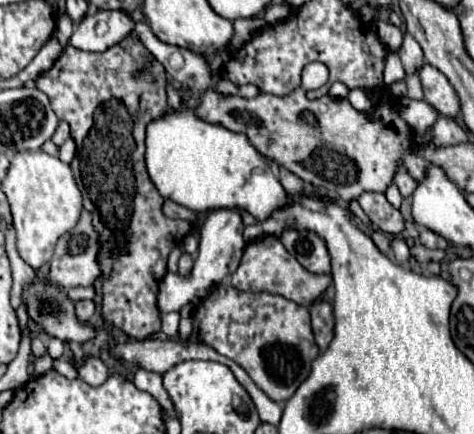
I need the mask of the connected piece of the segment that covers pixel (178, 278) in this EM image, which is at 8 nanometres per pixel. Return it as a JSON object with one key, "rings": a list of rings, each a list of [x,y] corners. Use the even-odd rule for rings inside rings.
{"rings":[[[229,209],[211,211],[205,223],[199,227],[199,251],[191,273],[189,275],[167,273],[163,277],[163,283],[159,283],[159,309],[167,313],[167,311],[179,311],[189,303],[199,305],[215,289],[215,283],[221,285],[225,275],[237,271],[243,257],[243,249],[245,249],[243,221],[239,211],[229,211]]]}

